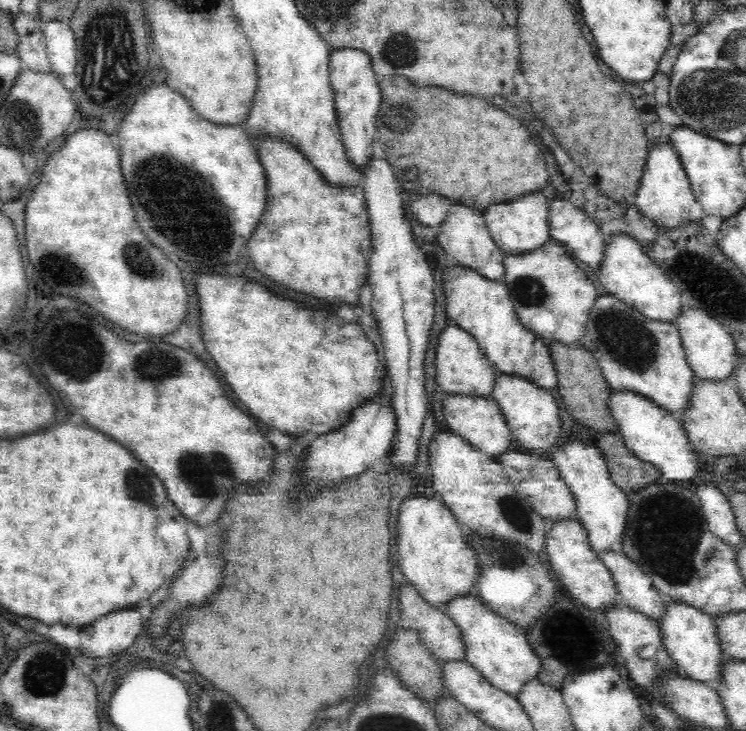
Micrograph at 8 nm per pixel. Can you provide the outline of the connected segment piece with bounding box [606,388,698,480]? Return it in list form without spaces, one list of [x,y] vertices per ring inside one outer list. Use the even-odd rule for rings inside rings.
[[[632,390],[606,391],[607,412],[616,422],[617,433],[630,452],[644,462],[650,462],[664,472],[666,478],[672,480],[688,480],[694,478],[698,468],[698,452],[692,448],[684,428],[681,428],[677,414],[660,407],[646,396]]]

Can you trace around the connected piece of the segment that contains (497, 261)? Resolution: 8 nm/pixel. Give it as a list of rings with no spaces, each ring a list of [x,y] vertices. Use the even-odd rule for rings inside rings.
[[[454,204],[445,214],[438,226],[437,243],[444,246],[442,252],[452,254],[459,265],[470,267],[484,278],[498,280],[503,278],[503,252],[493,241],[486,228],[484,218],[476,214],[472,208]]]

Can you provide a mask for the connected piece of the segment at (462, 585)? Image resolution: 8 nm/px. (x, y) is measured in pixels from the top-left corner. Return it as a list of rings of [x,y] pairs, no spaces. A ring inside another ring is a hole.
[[[438,497],[408,498],[400,504],[396,524],[398,566],[406,580],[430,604],[442,609],[448,599],[472,594],[477,575],[477,558],[474,551],[462,542],[464,532],[450,509]]]

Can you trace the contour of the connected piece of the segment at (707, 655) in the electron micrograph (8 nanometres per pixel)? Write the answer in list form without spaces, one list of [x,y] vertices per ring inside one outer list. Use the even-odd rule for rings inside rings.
[[[664,600],[664,605],[663,613],[658,620],[659,633],[663,648],[674,662],[674,666],[692,679],[718,682],[721,662],[726,656],[721,652],[717,636],[715,636],[713,617],[684,601]]]

